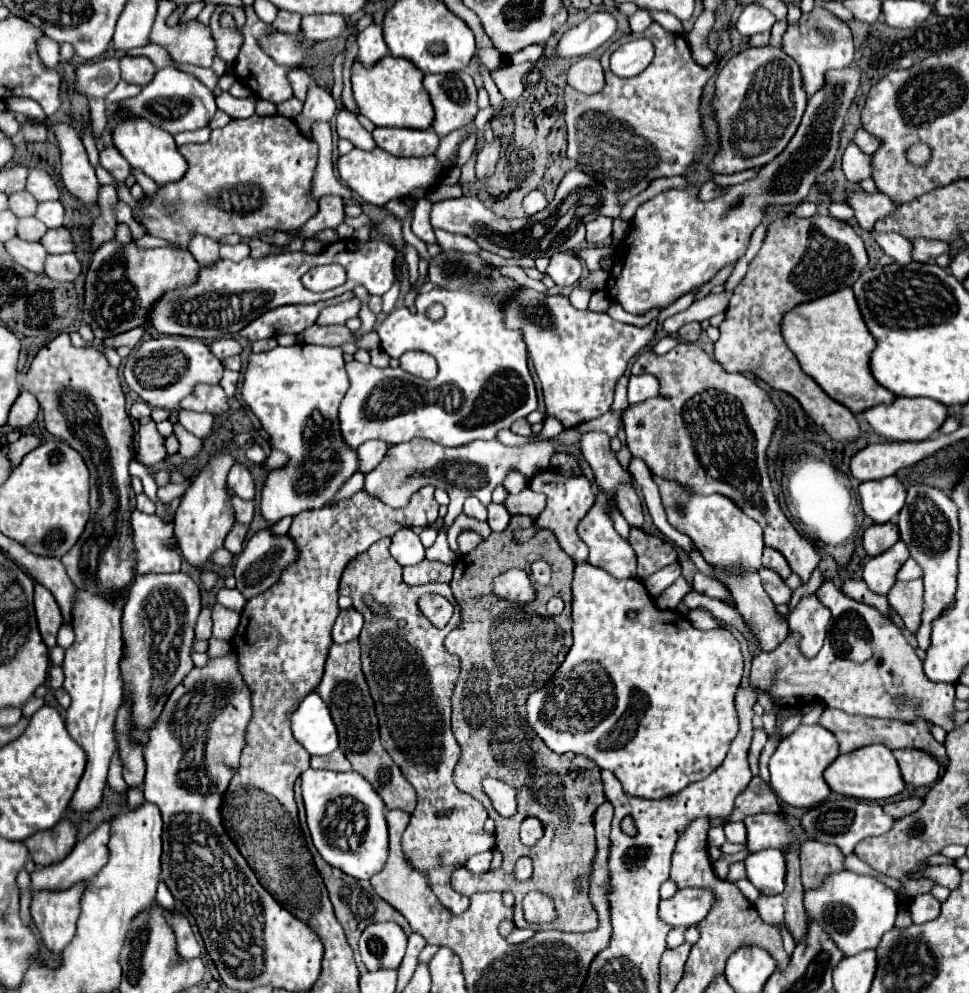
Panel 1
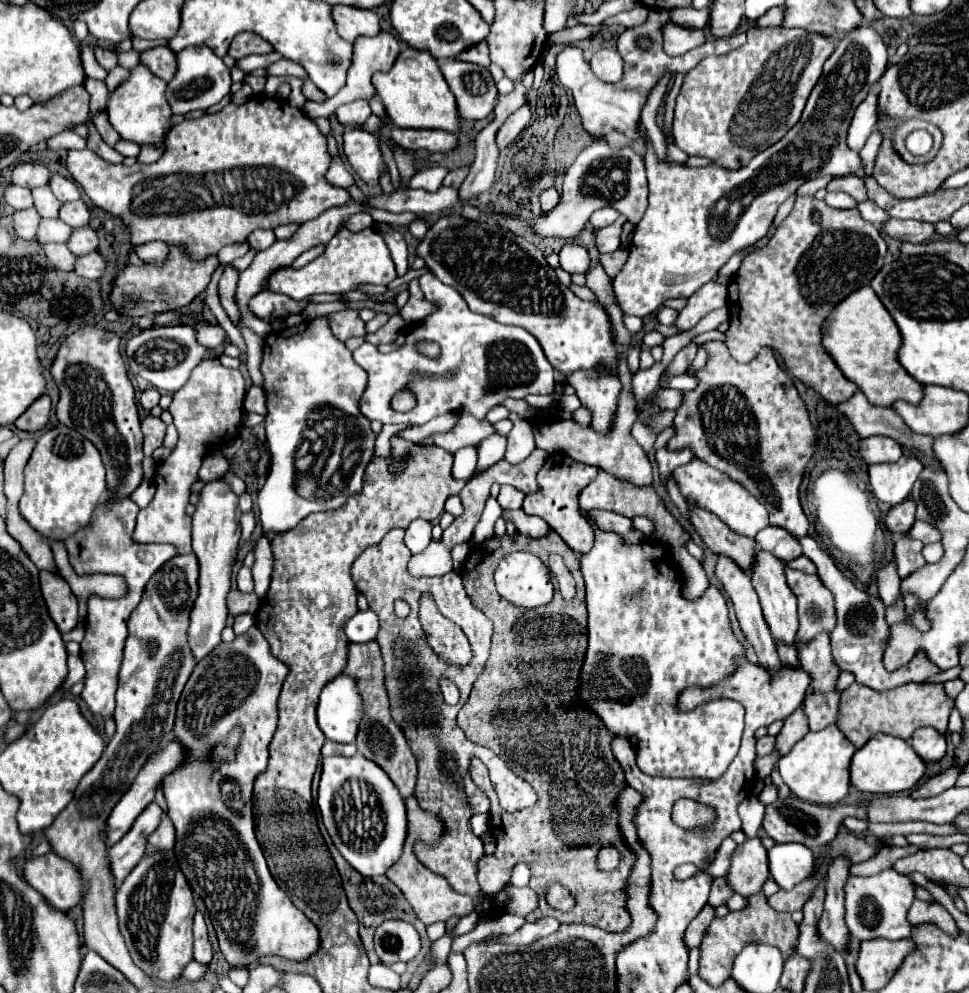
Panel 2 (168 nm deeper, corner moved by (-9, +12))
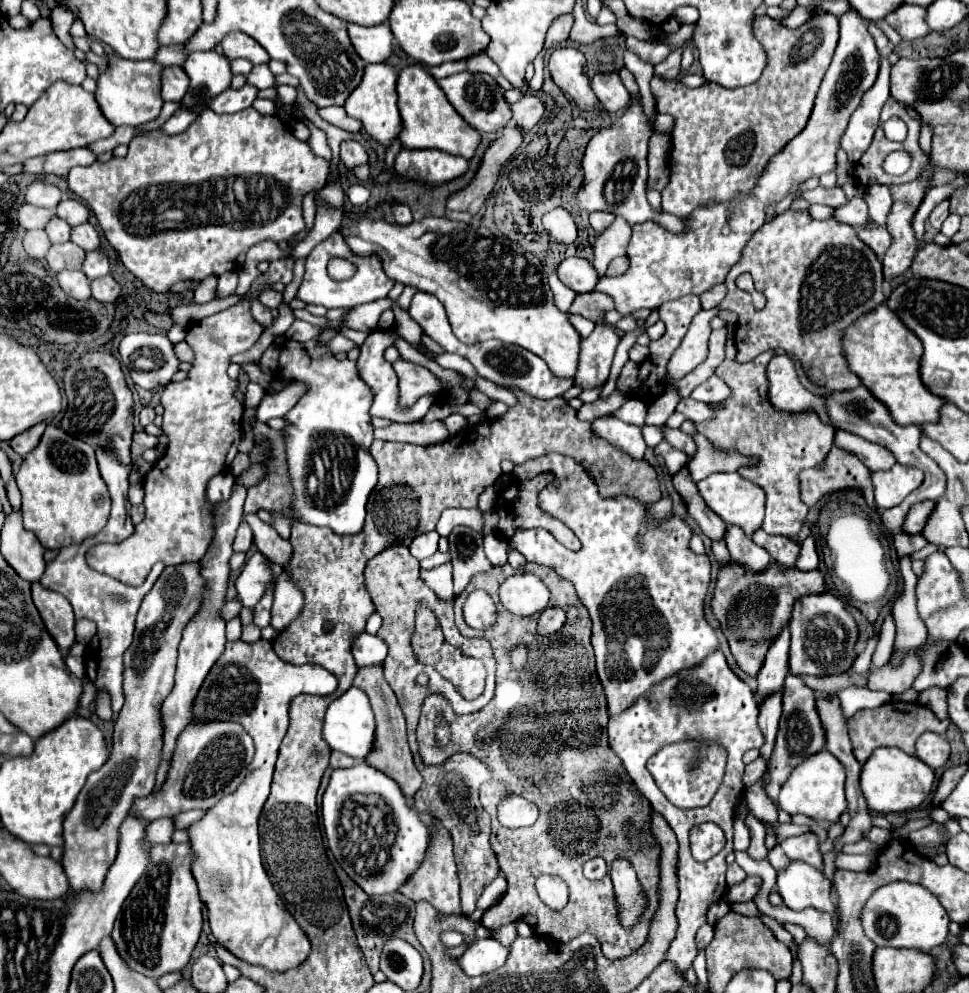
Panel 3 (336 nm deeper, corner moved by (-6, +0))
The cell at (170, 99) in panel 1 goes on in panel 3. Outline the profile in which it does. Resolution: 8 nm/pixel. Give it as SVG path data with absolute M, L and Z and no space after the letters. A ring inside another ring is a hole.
M216 50L190 54L184 70L190 76L190 88L182 104L188 108L204 108L204 100L220 94L232 82L230 60Z

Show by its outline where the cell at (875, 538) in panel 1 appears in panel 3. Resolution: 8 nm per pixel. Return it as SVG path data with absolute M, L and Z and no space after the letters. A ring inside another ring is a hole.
M924 500L924 502L914 504L910 508L908 516L906 516L906 522L904 522L902 530L908 532L908 534L920 534L920 530L924 530L924 526L926 526L926 522L928 522L934 506L936 506L934 500Z

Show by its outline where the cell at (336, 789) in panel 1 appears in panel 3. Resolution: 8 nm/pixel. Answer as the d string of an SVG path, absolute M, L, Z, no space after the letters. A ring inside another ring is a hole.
M366 762L332 772L322 798L322 818L332 854L366 894L396 892L424 860L428 848L426 822L408 804L400 786Z

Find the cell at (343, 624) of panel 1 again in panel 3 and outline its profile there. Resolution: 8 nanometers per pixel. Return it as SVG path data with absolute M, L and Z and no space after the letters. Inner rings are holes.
M368 632L360 634L352 646L352 654L354 654L354 660L358 666L382 664L386 658L386 652L388 652L386 642Z

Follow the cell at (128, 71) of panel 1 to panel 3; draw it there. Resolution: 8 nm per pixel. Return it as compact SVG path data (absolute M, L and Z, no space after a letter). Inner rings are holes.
M168 66L162 72L162 98L168 102L180 102L188 90L188 74L180 66Z

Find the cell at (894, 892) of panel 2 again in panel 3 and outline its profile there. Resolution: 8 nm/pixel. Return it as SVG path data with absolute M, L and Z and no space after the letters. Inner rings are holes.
M890 882L880 886L866 902L862 912L862 926L866 936L876 946L890 948L918 948L932 950L940 946L948 936L948 912L942 908L938 898L920 884L912 882Z

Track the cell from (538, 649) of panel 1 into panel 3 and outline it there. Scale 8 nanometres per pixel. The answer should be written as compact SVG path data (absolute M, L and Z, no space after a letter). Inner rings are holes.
M510 564L496 566L474 576L468 588L456 596L454 612L458 630L464 636L480 636L488 640L494 650L498 664L496 694L484 710L448 720L452 726L452 742L446 748L438 748L434 740L434 720L442 712L422 712L418 724L420 756L426 764L441 764L457 752L468 752L474 758L484 760L496 780L480 786L480 802L492 816L492 848L498 854L500 868L506 872L508 890L498 904L486 910L482 926L496 930L532 914L538 920L534 926L538 934L548 934L560 942L568 942L582 932L592 932L600 940L608 960L626 958L648 940L650 922L660 904L660 846L656 840L646 840L646 834L650 834L652 808L650 802L638 794L632 778L624 770L624 764L608 746L608 706L604 686L600 686L600 678L596 674L594 650L590 644L590 616L570 582L562 582L554 570L538 564L528 564L524 568L524 572L536 574L544 584L548 584L552 590L550 606L560 606L568 614L564 628L554 636L538 638L538 618L512 616L504 610L504 606L498 606L498 620L488 630L474 630L464 622L462 606L466 596L476 588L484 588L494 600L498 600L502 580L514 572L516 570ZM520 642L530 646L530 660L524 674L516 674L506 656L508 650ZM502 792L530 798L530 802L538 806L540 816L534 826L500 826L496 810ZM630 818L638 828L638 836L634 838L622 836L622 824ZM594 856L602 856L608 866L618 858L626 858L634 866L650 900L650 906L638 926L630 930L620 926L610 878L596 882L584 878L582 866ZM542 874L560 876L570 888L570 902L558 912L546 906L537 895L535 882Z

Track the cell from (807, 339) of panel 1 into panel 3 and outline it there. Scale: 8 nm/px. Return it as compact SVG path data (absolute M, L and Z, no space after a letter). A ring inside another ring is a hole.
M878 306L874 312L856 320L844 336L844 354L850 370L860 374L862 384L868 386L870 392L888 406L892 418L904 426L938 422L940 406L946 404L944 398L932 394L920 380L922 350L916 334L912 334L912 330L908 330L908 326L904 326L886 306Z

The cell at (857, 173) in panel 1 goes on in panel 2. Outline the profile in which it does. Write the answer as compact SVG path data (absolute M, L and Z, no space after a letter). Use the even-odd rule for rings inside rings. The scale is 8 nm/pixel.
M871 92L855 110L851 126L849 126L847 146L859 152L865 146L865 140L873 132L875 124L877 124L877 94Z

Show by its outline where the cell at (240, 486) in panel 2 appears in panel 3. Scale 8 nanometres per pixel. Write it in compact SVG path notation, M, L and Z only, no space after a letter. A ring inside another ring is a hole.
M246 516L244 518L252 532L254 532L254 544L258 546L258 550L262 554L266 554L272 562L276 562L278 566L286 568L290 558L292 558L292 546L288 540L280 538L276 534L276 530L272 530L268 524L264 524L258 516Z

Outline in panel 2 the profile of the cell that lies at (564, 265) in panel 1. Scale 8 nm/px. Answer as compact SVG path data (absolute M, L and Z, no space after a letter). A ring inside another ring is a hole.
M565 244L559 252L559 264L565 272L581 272L585 274L589 270L589 254L579 244Z

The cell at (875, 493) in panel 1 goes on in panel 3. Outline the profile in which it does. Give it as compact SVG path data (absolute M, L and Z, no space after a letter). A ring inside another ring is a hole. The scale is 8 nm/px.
M894 464L890 470L872 472L876 504L884 508L898 506L912 490L924 482L924 472L914 466Z

